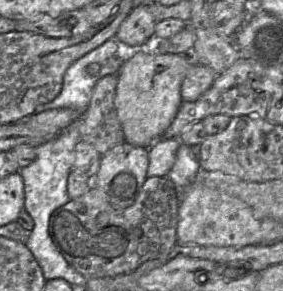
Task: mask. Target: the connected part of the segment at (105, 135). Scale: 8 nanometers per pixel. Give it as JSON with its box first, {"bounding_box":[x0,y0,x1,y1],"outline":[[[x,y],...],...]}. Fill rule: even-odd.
{"bounding_box":[81,74,125,155],"outline":[[[118,74],[107,75],[95,85],[90,104],[81,115],[81,140],[91,144],[101,155],[125,142],[125,135],[115,108]]]}

